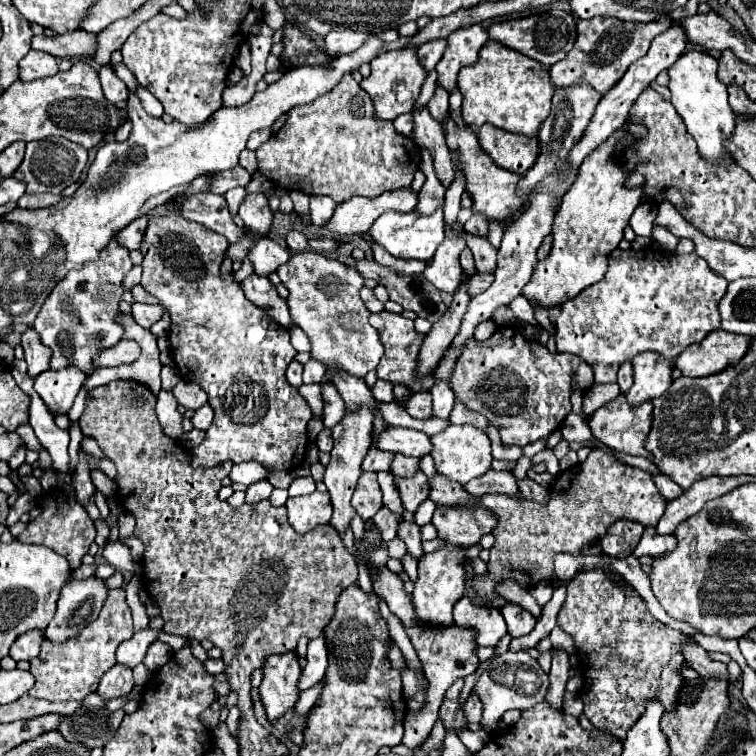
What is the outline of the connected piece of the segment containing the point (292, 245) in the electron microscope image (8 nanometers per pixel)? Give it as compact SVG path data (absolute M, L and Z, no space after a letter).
M292 230L286 236L286 244L292 252L304 252L308 248L308 238L300 230Z

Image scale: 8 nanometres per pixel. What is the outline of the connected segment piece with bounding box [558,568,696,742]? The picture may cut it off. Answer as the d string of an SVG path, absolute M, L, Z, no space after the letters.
M600 568L578 572L572 580L568 580L566 588L568 594L558 614L558 626L564 632L568 632L576 644L580 670L584 674L584 714L594 724L594 728L608 730L608 734L624 742L630 724L638 722L638 718L646 710L648 700L658 700L666 712L674 712L678 708L678 696L686 686L686 680L682 678L680 670L688 666L682 650L684 646L694 646L696 640L656 620L648 612L644 598L632 586L626 586L624 582L610 578Z

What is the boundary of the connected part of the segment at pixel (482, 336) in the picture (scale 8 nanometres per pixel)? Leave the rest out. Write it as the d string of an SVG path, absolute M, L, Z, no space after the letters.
M482 320L474 328L474 338L476 340L486 340L486 338L490 338L490 334L494 334L494 330L496 330L496 324L492 320Z

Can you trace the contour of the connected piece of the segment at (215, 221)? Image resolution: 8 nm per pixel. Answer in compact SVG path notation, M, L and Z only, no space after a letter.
M194 194L182 202L182 216L208 226L210 230L228 238L228 242L240 242L246 232L236 226L224 196L218 194Z

